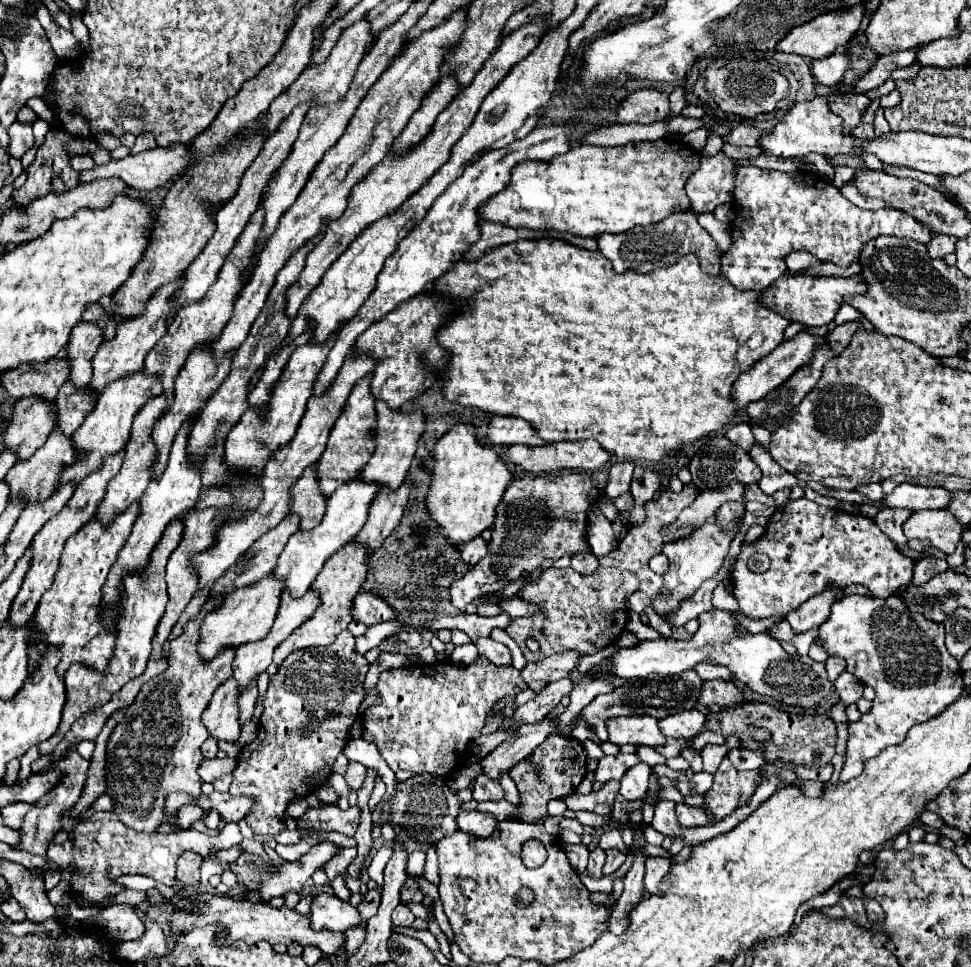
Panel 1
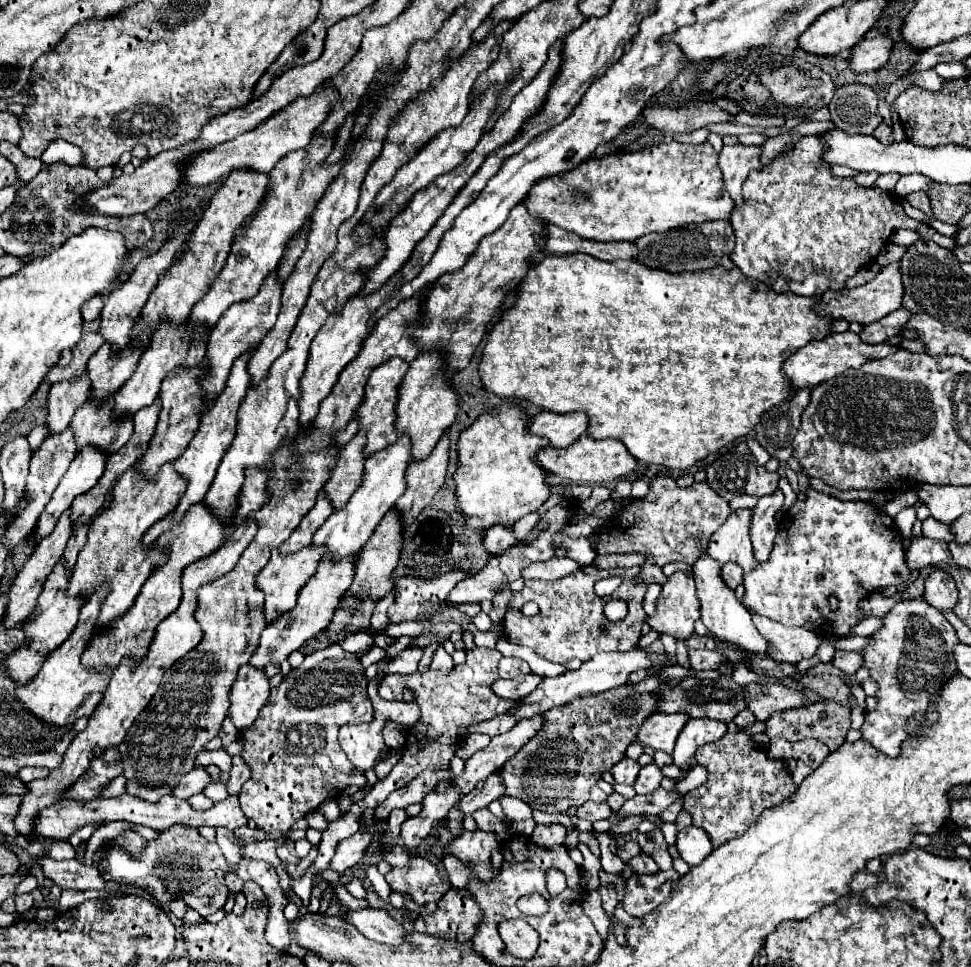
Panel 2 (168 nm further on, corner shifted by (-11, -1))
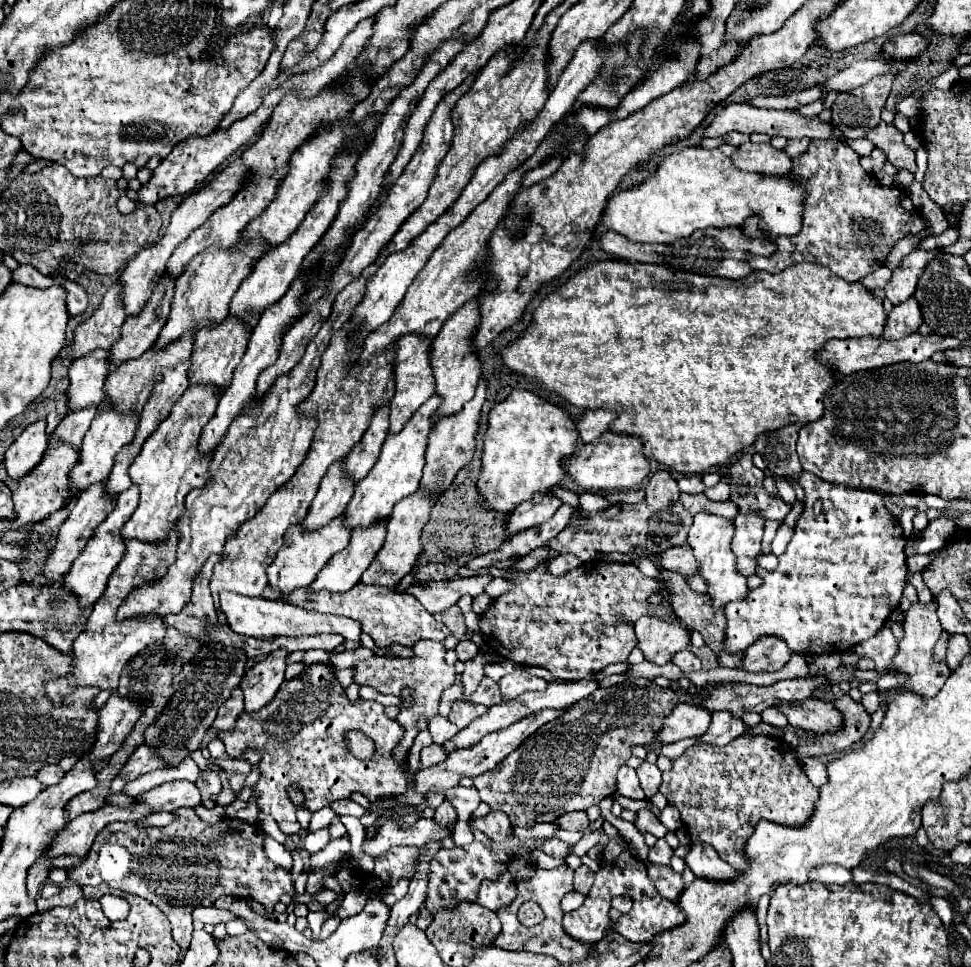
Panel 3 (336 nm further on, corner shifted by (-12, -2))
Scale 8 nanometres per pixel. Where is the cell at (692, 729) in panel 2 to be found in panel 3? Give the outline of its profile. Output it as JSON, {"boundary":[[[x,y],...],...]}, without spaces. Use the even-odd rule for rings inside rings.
{"boundary":[[[713,712],[709,730],[703,736],[699,736],[699,742],[713,744],[713,746],[725,746],[733,738],[741,736],[743,732],[747,732],[747,728],[741,718],[729,716],[729,712]]]}

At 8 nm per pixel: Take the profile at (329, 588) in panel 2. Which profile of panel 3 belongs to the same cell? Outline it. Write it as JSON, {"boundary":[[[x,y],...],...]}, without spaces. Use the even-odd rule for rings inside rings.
{"boundary":[[[377,524],[377,528],[357,528],[357,532],[351,532],[349,546],[331,556],[331,560],[321,568],[315,582],[307,590],[311,594],[321,590],[347,592],[359,584],[363,570],[373,562],[383,542],[385,524]]]}

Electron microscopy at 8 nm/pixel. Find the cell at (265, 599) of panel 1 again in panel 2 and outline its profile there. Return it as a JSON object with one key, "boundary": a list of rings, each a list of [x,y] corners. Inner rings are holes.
{"boundary":[[[306,547],[300,549],[292,555],[284,555],[278,549],[272,551],[268,565],[260,571],[260,575],[256,577],[256,585],[260,591],[264,591],[266,595],[266,621],[272,623],[276,617],[280,617],[282,613],[288,613],[294,609],[296,605],[296,597],[298,591],[304,587],[304,583],[316,573],[318,561],[324,557],[324,551],[316,551],[316,547]]]}

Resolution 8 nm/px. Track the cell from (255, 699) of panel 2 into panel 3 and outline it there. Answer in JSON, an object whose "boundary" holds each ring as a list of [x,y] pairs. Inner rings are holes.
{"boundary":[[[275,650],[265,660],[253,664],[247,668],[243,680],[241,680],[241,690],[243,690],[243,700],[245,700],[245,712],[257,712],[265,704],[269,704],[279,690],[285,674],[285,656],[287,650]]]}

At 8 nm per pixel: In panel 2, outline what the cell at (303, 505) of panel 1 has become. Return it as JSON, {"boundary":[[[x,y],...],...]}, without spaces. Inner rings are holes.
{"boundary":[[[358,431],[356,437],[342,449],[336,467],[332,469],[332,477],[324,485],[324,491],[332,499],[336,511],[344,507],[352,491],[356,491],[356,487],[362,483],[366,459],[362,449],[364,449],[364,431]]]}

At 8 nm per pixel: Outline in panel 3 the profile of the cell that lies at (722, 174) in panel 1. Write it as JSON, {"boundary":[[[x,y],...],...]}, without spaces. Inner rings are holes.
{"boundary":[[[753,142],[737,146],[737,150],[731,154],[731,162],[739,170],[763,176],[783,176],[789,172],[791,166],[791,160],[781,150],[775,150],[771,144]]]}

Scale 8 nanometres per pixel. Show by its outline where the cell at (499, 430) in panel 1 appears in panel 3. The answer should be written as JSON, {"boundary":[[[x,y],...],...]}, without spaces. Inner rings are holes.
{"boundary":[[[589,410],[589,412],[585,412],[575,422],[579,440],[581,442],[593,442],[595,438],[599,438],[599,434],[609,430],[609,424],[613,420],[615,420],[615,412],[609,412],[609,410]]]}

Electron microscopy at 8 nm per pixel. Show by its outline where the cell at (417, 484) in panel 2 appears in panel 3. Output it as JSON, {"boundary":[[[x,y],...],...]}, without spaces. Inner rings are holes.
{"boundary":[[[485,380],[479,382],[475,396],[463,406],[461,412],[457,412],[453,416],[445,416],[433,426],[429,440],[427,440],[427,450],[425,450],[425,468],[423,468],[423,478],[421,478],[423,492],[439,494],[439,492],[447,490],[449,484],[453,482],[455,474],[473,458],[475,434],[477,434],[477,426],[479,426],[479,412],[481,412],[483,400],[485,400]]]}

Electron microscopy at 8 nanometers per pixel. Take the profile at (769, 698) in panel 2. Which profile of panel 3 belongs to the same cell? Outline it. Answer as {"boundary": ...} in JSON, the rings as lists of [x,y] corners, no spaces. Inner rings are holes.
{"boundary":[[[801,700],[799,704],[781,702],[777,710],[787,716],[793,728],[809,730],[809,732],[837,732],[841,728],[841,714],[833,708],[831,702],[823,700]]]}

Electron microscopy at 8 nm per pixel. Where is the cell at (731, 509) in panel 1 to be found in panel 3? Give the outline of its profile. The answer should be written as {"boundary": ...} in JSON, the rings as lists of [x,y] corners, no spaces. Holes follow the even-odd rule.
{"boundary":[[[801,472],[799,476],[799,486],[805,490],[805,508],[803,508],[803,514],[799,516],[797,524],[795,524],[795,534],[791,538],[791,542],[787,544],[787,550],[779,556],[779,564],[775,570],[765,570],[761,566],[757,566],[755,574],[763,578],[763,584],[759,588],[753,588],[749,590],[749,594],[743,598],[743,600],[735,600],[735,602],[729,602],[725,604],[725,618],[727,618],[727,640],[725,640],[725,648],[727,652],[739,652],[739,650],[745,650],[749,648],[759,636],[763,634],[773,634],[773,636],[781,636],[787,646],[793,650],[793,652],[799,652],[799,654],[807,654],[807,656],[815,656],[815,654],[839,654],[839,652],[845,652],[849,650],[851,646],[863,642],[863,640],[869,640],[871,636],[875,636],[885,620],[889,618],[889,614],[899,606],[899,598],[903,594],[903,586],[907,582],[907,556],[903,552],[905,548],[905,536],[903,536],[903,528],[901,524],[897,522],[897,518],[887,510],[885,502],[883,502],[883,496],[873,492],[873,490],[857,490],[857,488],[849,488],[849,486],[835,486],[831,482],[825,482],[821,478],[817,478],[815,474],[811,472]]]}

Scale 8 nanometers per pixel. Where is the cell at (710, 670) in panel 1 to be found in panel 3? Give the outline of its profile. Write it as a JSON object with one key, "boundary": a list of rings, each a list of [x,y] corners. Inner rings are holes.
{"boundary":[[[681,650],[673,656],[673,664],[677,664],[683,672],[697,672],[701,670],[701,660],[691,650]]]}

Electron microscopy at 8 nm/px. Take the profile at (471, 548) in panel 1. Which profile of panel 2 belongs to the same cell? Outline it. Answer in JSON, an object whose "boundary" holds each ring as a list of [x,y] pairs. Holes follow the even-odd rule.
{"boundary":[[[490,527],[486,531],[486,539],[484,539],[484,547],[488,553],[492,555],[500,555],[504,553],[508,547],[516,545],[516,537],[512,527]]]}

